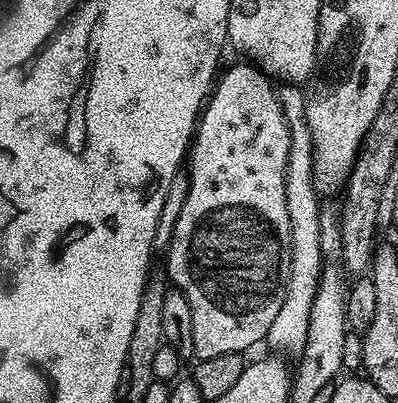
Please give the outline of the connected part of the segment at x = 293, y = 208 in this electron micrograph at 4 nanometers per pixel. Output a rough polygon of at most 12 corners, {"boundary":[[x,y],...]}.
{"boundary":[[305,91],[279,94],[291,273],[267,343],[297,357],[327,257]]}

